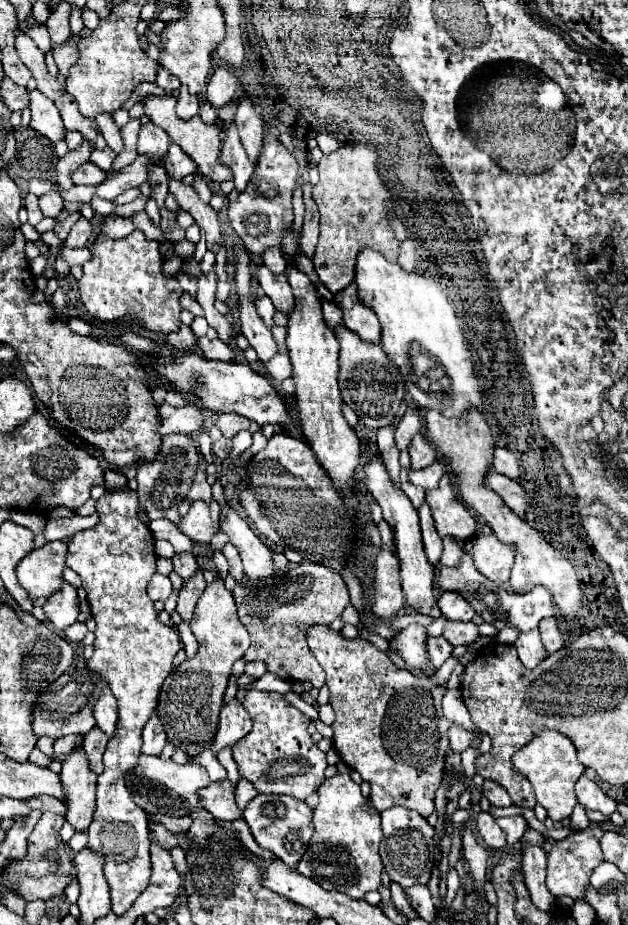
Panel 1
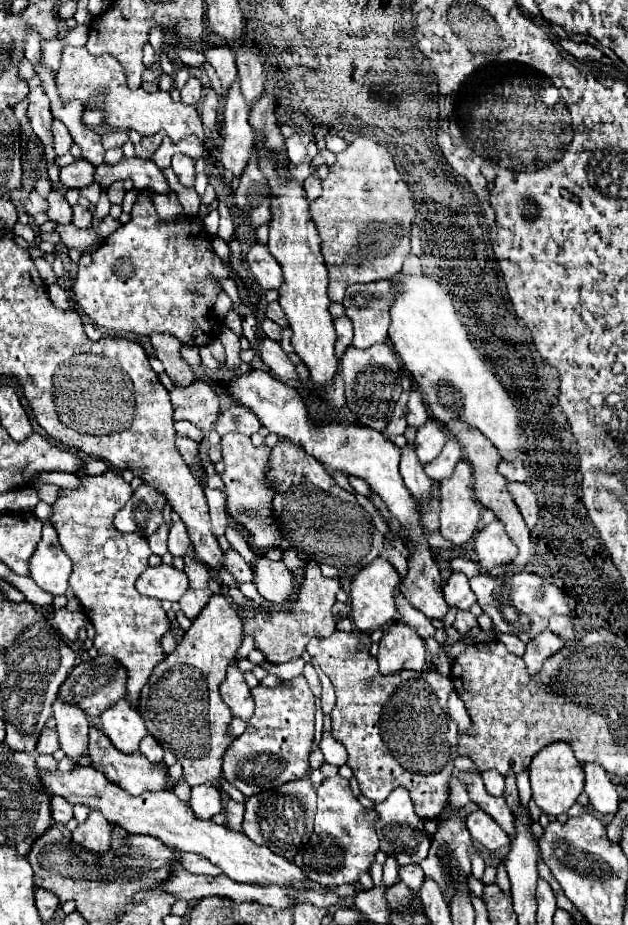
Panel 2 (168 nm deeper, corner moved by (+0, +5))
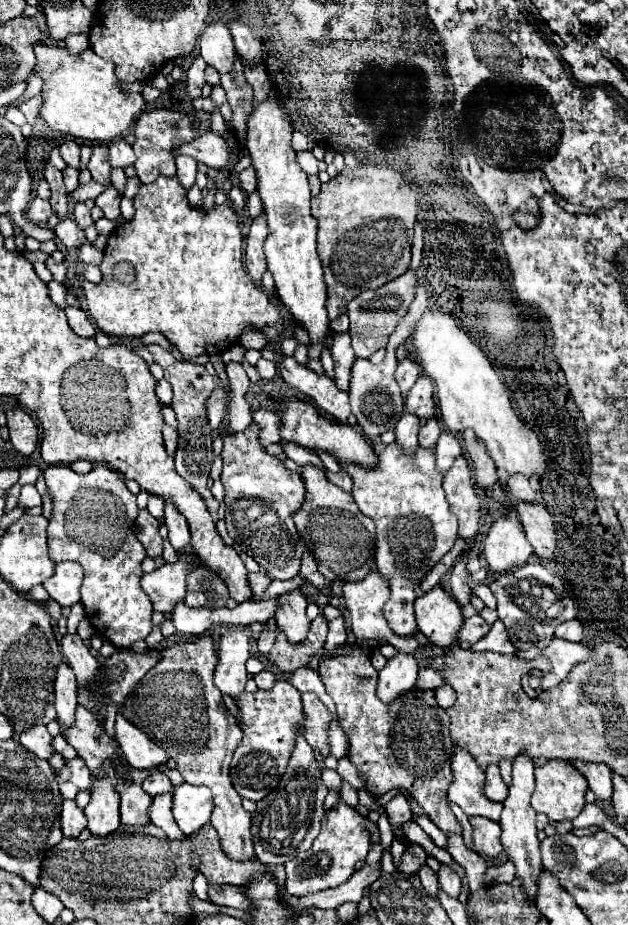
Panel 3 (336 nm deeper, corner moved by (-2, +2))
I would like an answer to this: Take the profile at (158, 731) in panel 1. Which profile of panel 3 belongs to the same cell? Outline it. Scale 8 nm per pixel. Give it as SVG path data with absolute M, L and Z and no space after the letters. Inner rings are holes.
M155 766L155 768L149 768L149 778L145 778L141 786L149 796L157 796L157 794L167 792L171 788L171 782L169 782L167 774L161 772L159 766Z

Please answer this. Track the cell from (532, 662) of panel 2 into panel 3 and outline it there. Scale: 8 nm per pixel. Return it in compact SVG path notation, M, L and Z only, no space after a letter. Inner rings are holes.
M553 638L549 646L541 650L541 654L551 662L551 672L541 676L541 688L549 690L559 682L563 682L575 664L589 660L591 648L585 644L565 642L563 638Z

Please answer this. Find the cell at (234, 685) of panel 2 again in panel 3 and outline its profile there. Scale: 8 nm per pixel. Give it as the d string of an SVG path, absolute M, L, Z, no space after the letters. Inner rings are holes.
M229 630L219 640L219 664L215 670L215 686L231 696L237 698L245 692L245 684L249 680L245 662L251 656L249 652L249 636L243 630Z

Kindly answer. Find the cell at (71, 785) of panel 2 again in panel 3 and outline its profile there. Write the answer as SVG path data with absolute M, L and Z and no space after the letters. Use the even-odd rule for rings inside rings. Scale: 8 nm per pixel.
M117 784L117 792L121 796L121 824L125 826L149 826L149 806L153 798L143 792L139 784Z

